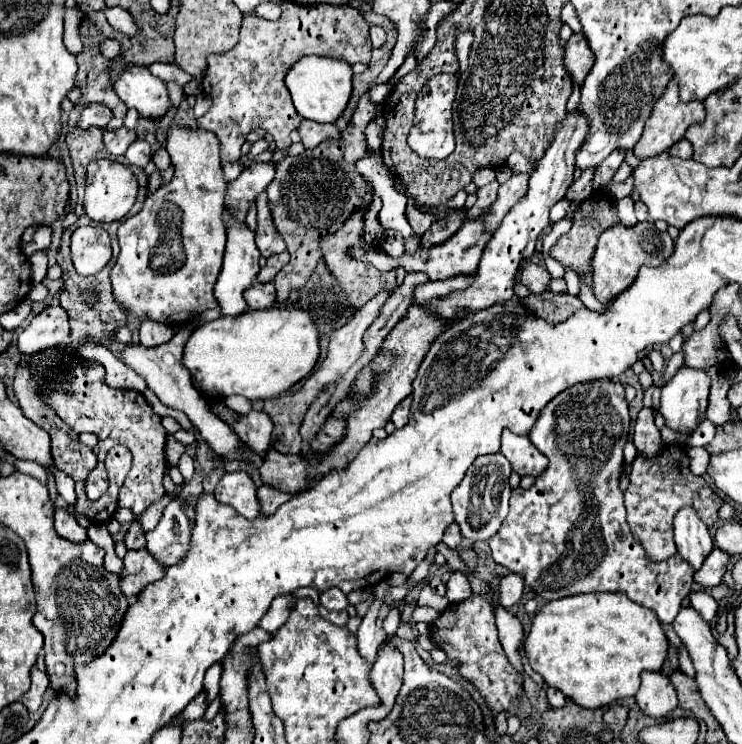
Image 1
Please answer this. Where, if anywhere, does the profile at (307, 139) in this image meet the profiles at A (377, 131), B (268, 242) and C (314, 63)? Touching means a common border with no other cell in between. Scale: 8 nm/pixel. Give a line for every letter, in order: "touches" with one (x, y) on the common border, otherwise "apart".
A: apart
B: apart
C: touches (319, 122)

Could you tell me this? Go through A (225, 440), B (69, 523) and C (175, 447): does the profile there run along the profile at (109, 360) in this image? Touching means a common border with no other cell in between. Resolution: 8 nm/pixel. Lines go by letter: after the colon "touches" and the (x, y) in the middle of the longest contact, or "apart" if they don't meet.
A: touches (137, 373)
B: apart
C: apart

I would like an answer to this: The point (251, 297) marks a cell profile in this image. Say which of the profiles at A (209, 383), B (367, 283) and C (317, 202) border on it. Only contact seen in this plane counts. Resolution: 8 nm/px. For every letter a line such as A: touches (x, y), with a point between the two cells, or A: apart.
A: touches (261, 308)
B: apart
C: touches (275, 290)

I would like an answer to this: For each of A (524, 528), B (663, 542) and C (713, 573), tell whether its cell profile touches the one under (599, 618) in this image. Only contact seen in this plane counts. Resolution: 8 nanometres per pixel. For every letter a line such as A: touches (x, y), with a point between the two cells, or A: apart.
A: touches (620, 592)
B: apart
C: apart

